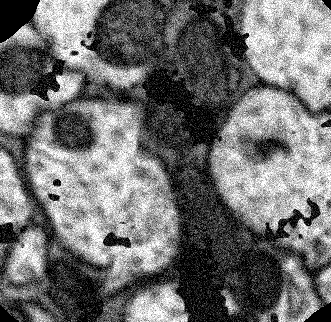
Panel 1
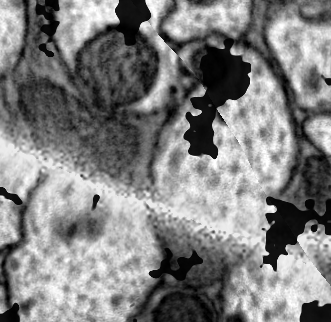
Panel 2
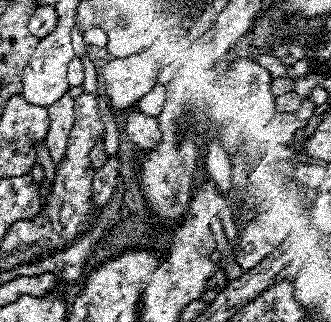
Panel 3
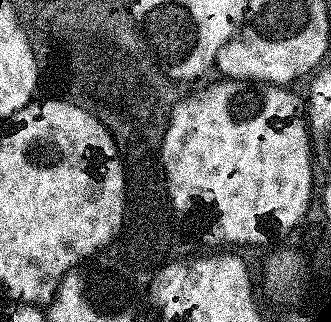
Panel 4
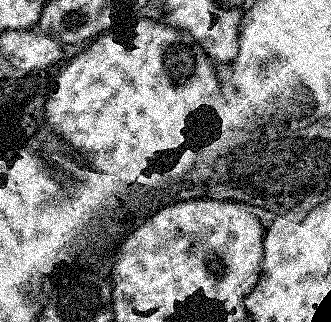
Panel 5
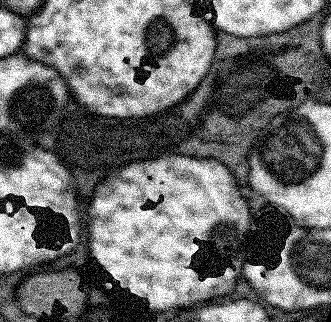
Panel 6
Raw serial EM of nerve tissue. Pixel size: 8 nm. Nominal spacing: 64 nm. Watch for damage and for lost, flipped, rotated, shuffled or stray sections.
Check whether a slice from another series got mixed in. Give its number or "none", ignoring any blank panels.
3

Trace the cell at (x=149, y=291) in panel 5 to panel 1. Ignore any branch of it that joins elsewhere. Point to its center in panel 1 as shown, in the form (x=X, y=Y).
(x=287, y=175)

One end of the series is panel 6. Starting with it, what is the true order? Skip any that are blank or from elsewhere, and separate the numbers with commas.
6, 4, 5, 2, 1

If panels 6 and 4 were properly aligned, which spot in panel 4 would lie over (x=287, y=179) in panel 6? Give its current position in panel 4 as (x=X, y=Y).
(x=194, y=38)

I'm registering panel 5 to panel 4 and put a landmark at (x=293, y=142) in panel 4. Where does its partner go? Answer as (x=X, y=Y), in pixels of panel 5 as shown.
(x=111, y=49)

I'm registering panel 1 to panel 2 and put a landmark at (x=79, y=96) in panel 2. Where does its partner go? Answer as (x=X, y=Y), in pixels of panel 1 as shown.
(x=167, y=61)

